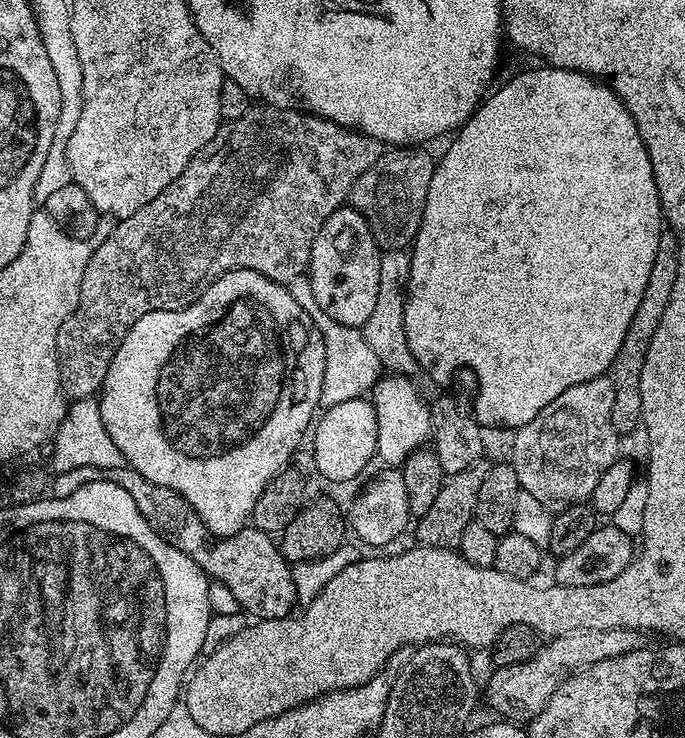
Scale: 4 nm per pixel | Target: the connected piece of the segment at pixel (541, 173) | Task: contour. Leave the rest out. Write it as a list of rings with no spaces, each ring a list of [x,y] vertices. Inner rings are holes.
[[[551,66],[539,67],[510,77],[496,93],[493,91],[491,94],[485,95],[469,120],[451,137],[451,140],[453,139],[452,145],[445,150],[444,157],[439,157],[436,160],[436,169],[430,178],[430,194],[426,194],[426,210],[422,214],[422,226],[410,248],[412,265],[410,266],[408,297],[406,298],[406,310],[404,311],[406,342],[410,342],[410,354],[414,354],[414,358],[419,362],[420,372],[424,374],[428,372],[428,376],[432,380],[448,380],[452,375],[453,379],[461,370],[467,370],[476,375],[474,415],[480,423],[481,429],[484,430],[496,428],[499,424],[504,428],[509,428],[509,430],[521,428],[526,422],[533,420],[547,404],[554,402],[554,398],[558,398],[558,394],[562,394],[562,390],[570,390],[570,386],[590,382],[594,378],[605,375],[611,369],[614,358],[618,354],[618,346],[622,346],[622,338],[626,338],[626,330],[630,330],[630,318],[634,318],[634,310],[638,310],[638,302],[642,302],[642,290],[646,290],[646,281],[650,279],[650,266],[654,266],[654,254],[658,254],[658,238],[662,231],[658,186],[654,182],[654,170],[650,162],[650,154],[638,134],[638,126],[634,122],[634,118],[628,113],[624,103],[616,96],[616,92],[609,88],[607,83],[587,76],[584,72],[571,72],[565,68]]]

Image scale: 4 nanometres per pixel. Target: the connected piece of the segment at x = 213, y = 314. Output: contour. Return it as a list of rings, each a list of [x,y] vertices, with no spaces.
[[[230,270],[226,274],[222,274],[222,278],[215,280],[190,307],[179,308],[178,310],[162,310],[159,308],[156,312],[142,314],[142,318],[138,318],[138,322],[134,322],[134,326],[130,326],[130,334],[126,334],[126,338],[122,338],[122,346],[118,346],[118,354],[114,354],[114,362],[110,362],[110,370],[106,370],[106,378],[104,379],[104,385],[100,387],[98,399],[102,410],[102,422],[106,422],[106,431],[109,432],[110,438],[114,438],[114,446],[118,446],[118,450],[122,450],[125,465],[134,469],[138,474],[142,474],[142,478],[150,478],[150,482],[154,482],[158,486],[166,486],[170,490],[182,494],[182,498],[186,498],[186,502],[190,502],[190,506],[194,506],[198,518],[202,518],[202,522],[206,525],[208,531],[212,533],[213,537],[219,538],[222,536],[233,536],[236,532],[240,532],[246,527],[251,521],[254,505],[257,504],[262,490],[266,490],[266,486],[270,481],[284,469],[289,460],[292,459],[292,455],[303,445],[300,443],[304,440],[304,431],[307,433],[313,427],[314,417],[321,407],[322,378],[325,374],[326,346],[322,342],[322,334],[318,334],[314,322],[310,322],[310,314],[306,314],[306,310],[302,310],[302,306],[298,306],[298,302],[294,302],[294,298],[288,292],[287,287],[274,282],[270,278],[266,278],[262,274],[258,274],[254,270]]]

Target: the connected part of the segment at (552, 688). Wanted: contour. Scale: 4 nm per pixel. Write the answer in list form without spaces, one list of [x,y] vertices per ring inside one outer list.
[[[583,628],[570,630],[561,636],[551,637],[541,647],[539,654],[521,664],[496,668],[489,678],[488,685],[483,685],[482,696],[497,712],[497,717],[508,722],[530,722],[550,702],[550,698],[576,672],[594,666],[598,662],[606,662],[610,658],[618,658],[622,654],[630,654],[634,650],[645,647],[645,633],[639,628]]]

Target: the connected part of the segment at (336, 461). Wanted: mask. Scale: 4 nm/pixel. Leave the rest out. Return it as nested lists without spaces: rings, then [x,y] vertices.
[[[360,397],[325,409],[312,430],[312,453],[325,481],[354,479],[375,457],[378,438],[377,414],[369,399]]]

